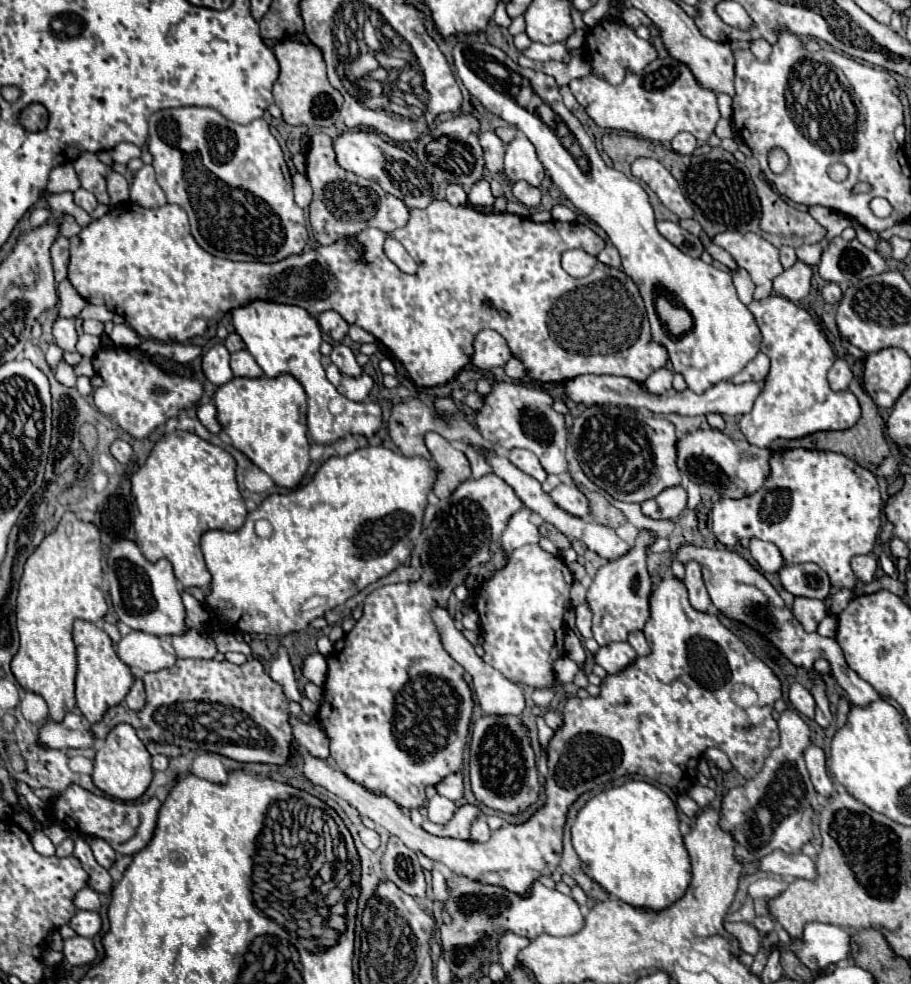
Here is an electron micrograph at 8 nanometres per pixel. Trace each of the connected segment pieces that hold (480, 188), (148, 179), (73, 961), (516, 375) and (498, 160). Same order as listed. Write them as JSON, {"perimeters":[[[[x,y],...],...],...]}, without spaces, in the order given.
{"perimeters":[[[[480,179],[478,183],[472,185],[472,189],[468,191],[468,205],[472,207],[492,207],[494,205],[494,195],[490,193],[490,183]]],[[[144,165],[136,171],[134,183],[130,187],[130,199],[142,207],[162,207],[166,203],[166,195],[156,183],[154,169],[150,165]]],[[[76,935],[76,937],[64,941],[64,955],[70,965],[88,965],[96,959],[98,951],[96,951],[92,939]]],[[[512,357],[512,359],[506,363],[504,371],[506,371],[506,375],[508,375],[510,379],[514,379],[514,381],[526,377],[526,367],[524,367],[524,363],[520,363],[520,359],[516,359],[516,357]]],[[[488,131],[480,135],[480,147],[484,151],[484,163],[492,173],[502,173],[502,159],[504,159],[504,143],[498,139],[496,133]]]]}

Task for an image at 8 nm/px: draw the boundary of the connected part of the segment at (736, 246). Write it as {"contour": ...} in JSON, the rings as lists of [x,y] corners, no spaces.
{"contour":[[[740,231],[720,233],[714,237],[714,241],[734,257],[738,267],[750,273],[752,281],[756,283],[754,299],[766,299],[772,295],[772,281],[782,273],[778,249],[772,243],[756,233]]]}

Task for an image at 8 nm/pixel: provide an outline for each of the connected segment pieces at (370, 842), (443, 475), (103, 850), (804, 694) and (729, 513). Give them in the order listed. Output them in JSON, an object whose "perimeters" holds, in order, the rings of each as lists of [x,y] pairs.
{"perimeters":[[[[362,829],[360,839],[370,849],[378,849],[378,845],[380,845],[380,837],[378,837],[378,833],[374,829]]],[[[438,433],[426,435],[426,447],[428,447],[432,459],[436,461],[438,471],[440,471],[436,485],[434,485],[434,493],[440,499],[448,499],[452,495],[452,491],[456,491],[456,487],[472,475],[470,461],[464,455],[464,451],[450,445]]],[[[86,837],[96,861],[104,867],[104,869],[110,869],[116,861],[116,851],[104,841],[104,839],[98,839],[98,837]]],[[[794,683],[790,687],[790,703],[792,707],[800,713],[806,715],[808,719],[814,719],[814,709],[816,709],[816,701],[812,697],[812,693],[808,689],[804,689],[800,683]]],[[[788,449],[774,451],[770,457],[770,477],[752,497],[744,499],[720,499],[714,505],[714,533],[718,541],[726,547],[734,547],[738,539],[762,539],[774,543],[784,561],[792,563],[818,563],[830,577],[834,587],[856,587],[856,577],[850,569],[850,561],[856,555],[872,553],[881,528],[883,501],[876,477],[840,453],[830,451],[806,451],[806,449]]]]}

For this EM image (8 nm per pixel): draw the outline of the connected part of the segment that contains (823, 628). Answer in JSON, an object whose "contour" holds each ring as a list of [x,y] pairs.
{"contour":[[[828,615],[828,617],[818,625],[818,633],[820,633],[822,637],[834,639],[834,637],[836,637],[836,617],[834,617],[834,615]]]}

